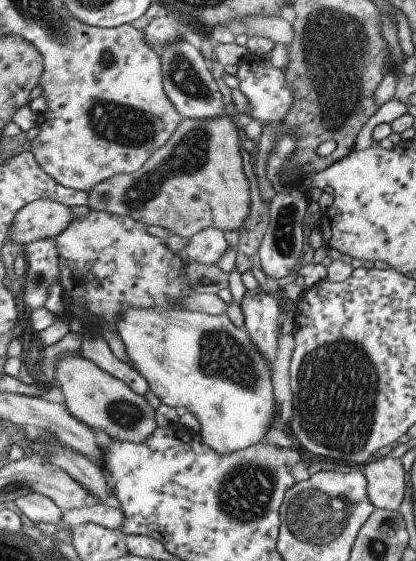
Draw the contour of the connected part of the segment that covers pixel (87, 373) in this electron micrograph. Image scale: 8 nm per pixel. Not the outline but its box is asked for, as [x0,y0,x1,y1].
[55,356,157,443]

